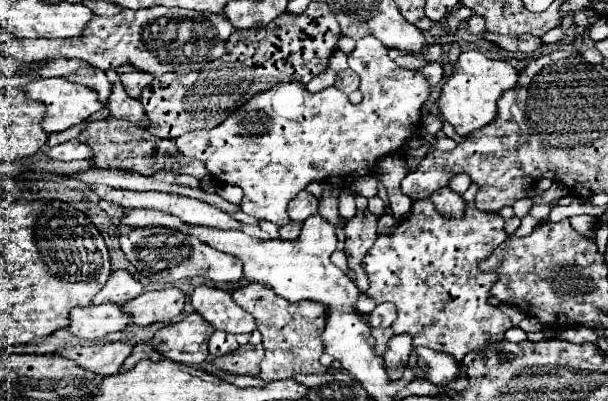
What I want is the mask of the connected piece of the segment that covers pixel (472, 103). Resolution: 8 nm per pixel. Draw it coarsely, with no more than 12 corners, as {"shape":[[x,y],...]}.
{"shape":[[479,51],[459,55],[439,113],[459,135],[485,127],[517,71]]}

